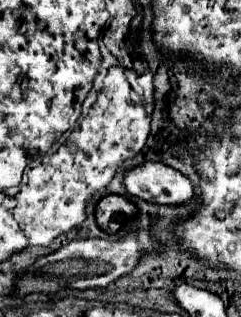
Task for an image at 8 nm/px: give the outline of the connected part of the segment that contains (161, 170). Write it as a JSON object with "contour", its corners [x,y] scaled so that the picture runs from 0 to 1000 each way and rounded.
{"contour":[[[602,508],[535,533],[510,558],[510,584],[535,621],[660,647],[743,647],[801,621],[793,571],[734,533],[651,508]]]}

